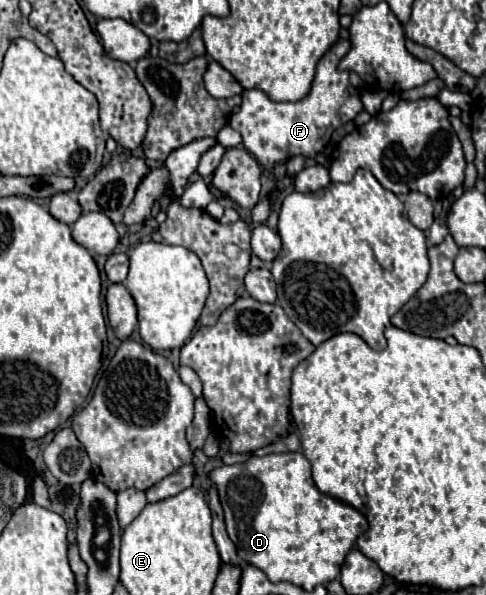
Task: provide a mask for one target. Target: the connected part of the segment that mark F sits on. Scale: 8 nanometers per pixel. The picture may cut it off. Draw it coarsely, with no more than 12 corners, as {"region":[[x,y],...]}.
{"region":[[339,40],[299,102],[245,90],[231,128],[265,170],[313,158],[363,112]]}

